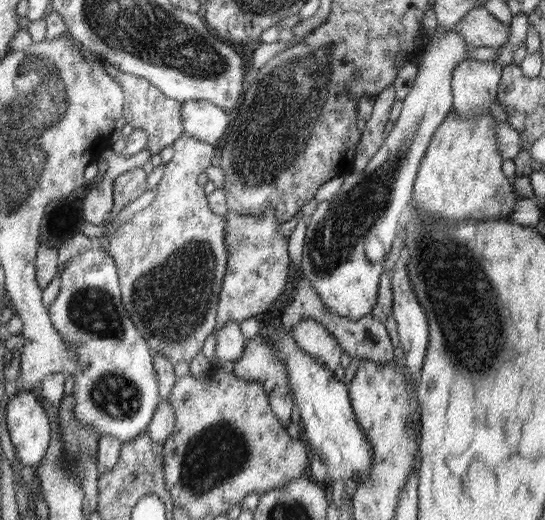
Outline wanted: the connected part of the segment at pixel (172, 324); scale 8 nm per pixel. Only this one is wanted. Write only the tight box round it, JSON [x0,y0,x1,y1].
[105,133,228,365]

